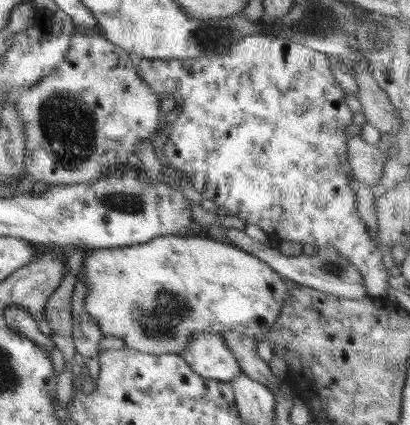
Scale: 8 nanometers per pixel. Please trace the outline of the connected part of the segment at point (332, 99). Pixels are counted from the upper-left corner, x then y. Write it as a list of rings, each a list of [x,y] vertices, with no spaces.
[[[254,34],[249,35],[246,37],[241,37],[240,39],[237,39],[236,41],[233,41],[233,45],[229,48],[226,48],[225,50],[222,50],[220,53],[215,53],[213,56],[202,56],[202,57],[193,57],[193,58],[170,58],[170,59],[159,59],[159,60],[153,60],[148,58],[141,58],[137,59],[137,62],[135,64],[137,67],[137,74],[138,77],[142,81],[145,81],[145,83],[148,85],[148,88],[156,94],[158,97],[164,97],[169,96],[172,97],[175,100],[176,106],[175,106],[175,112],[172,115],[172,120],[170,124],[172,124],[172,129],[170,129],[170,133],[168,133],[168,137],[166,139],[165,144],[163,144],[160,147],[159,155],[161,158],[165,161],[168,161],[170,163],[171,167],[175,168],[178,171],[181,171],[181,173],[184,173],[184,181],[187,182],[187,185],[194,187],[200,195],[202,195],[203,199],[210,199],[210,201],[213,201],[217,206],[220,207],[221,210],[223,210],[225,213],[232,214],[233,216],[238,216],[239,218],[242,218],[245,223],[252,223],[252,225],[258,225],[260,229],[264,230],[266,233],[272,236],[272,238],[275,241],[281,241],[281,240],[288,240],[288,241],[297,241],[301,244],[310,243],[310,245],[313,245],[315,249],[320,249],[326,246],[332,246],[335,247],[338,250],[338,253],[343,257],[346,258],[349,262],[352,262],[356,267],[357,270],[360,272],[360,275],[363,277],[365,286],[366,286],[366,293],[369,297],[372,297],[374,299],[379,298],[386,298],[386,294],[388,293],[388,268],[383,264],[383,255],[384,252],[382,252],[382,249],[379,250],[376,247],[376,244],[370,239],[370,236],[367,232],[367,226],[365,225],[365,221],[360,217],[359,214],[359,207],[357,205],[356,196],[354,193],[354,190],[349,186],[349,181],[354,178],[353,172],[351,171],[351,167],[348,165],[347,157],[345,154],[346,151],[346,141],[348,141],[348,138],[346,137],[346,132],[344,132],[344,128],[347,125],[350,125],[353,123],[352,121],[352,111],[348,106],[345,104],[345,98],[346,93],[344,90],[342,90],[342,87],[340,87],[339,81],[332,75],[332,72],[329,68],[329,58],[326,57],[325,53],[316,51],[315,49],[306,47],[305,45],[300,45],[299,43],[290,41],[286,38],[279,38],[279,37],[272,37],[270,35],[266,34]]]

